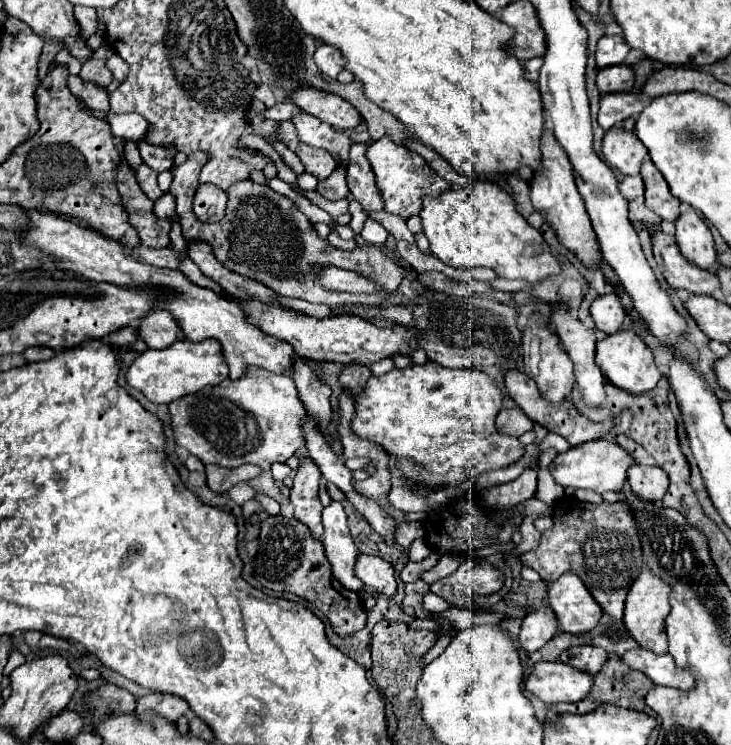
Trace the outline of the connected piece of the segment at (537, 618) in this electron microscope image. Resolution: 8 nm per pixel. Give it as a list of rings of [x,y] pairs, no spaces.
[[[547,604],[541,610],[527,614],[519,632],[519,646],[525,652],[537,652],[557,634],[557,620]]]

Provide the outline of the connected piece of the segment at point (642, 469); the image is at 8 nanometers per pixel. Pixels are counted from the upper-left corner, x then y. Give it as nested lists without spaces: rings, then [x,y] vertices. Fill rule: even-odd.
[[[633,464],[629,468],[627,478],[629,478],[631,490],[645,500],[661,500],[669,486],[669,476],[659,466]]]

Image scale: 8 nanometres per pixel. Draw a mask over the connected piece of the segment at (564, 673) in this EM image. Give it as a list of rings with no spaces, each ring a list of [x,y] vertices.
[[[539,662],[531,670],[531,674],[525,680],[525,686],[529,692],[533,692],[539,700],[545,704],[557,704],[557,702],[581,702],[589,696],[593,690],[593,674],[585,674],[583,670],[577,670],[573,666],[567,666],[563,662]]]

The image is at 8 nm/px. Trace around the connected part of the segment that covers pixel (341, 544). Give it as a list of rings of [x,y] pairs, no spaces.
[[[331,502],[323,508],[323,526],[325,526],[325,556],[331,562],[333,576],[353,592],[359,592],[363,584],[353,574],[357,548],[347,528],[347,518],[341,502]]]

